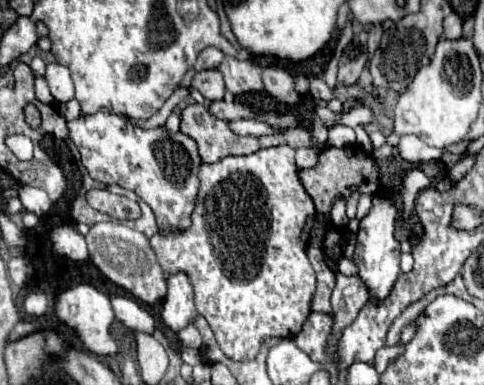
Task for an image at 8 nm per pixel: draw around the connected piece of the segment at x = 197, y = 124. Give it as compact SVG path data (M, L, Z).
M199 103L181 111L181 131L197 141L203 163L215 163L227 155L249 155L259 149L259 137L235 135L225 121L213 117Z

